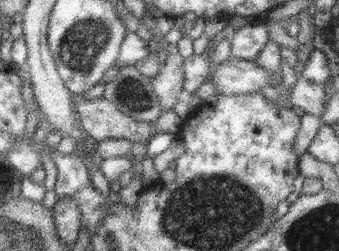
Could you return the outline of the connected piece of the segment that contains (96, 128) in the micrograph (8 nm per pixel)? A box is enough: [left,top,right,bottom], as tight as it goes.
[72,95,156,144]

